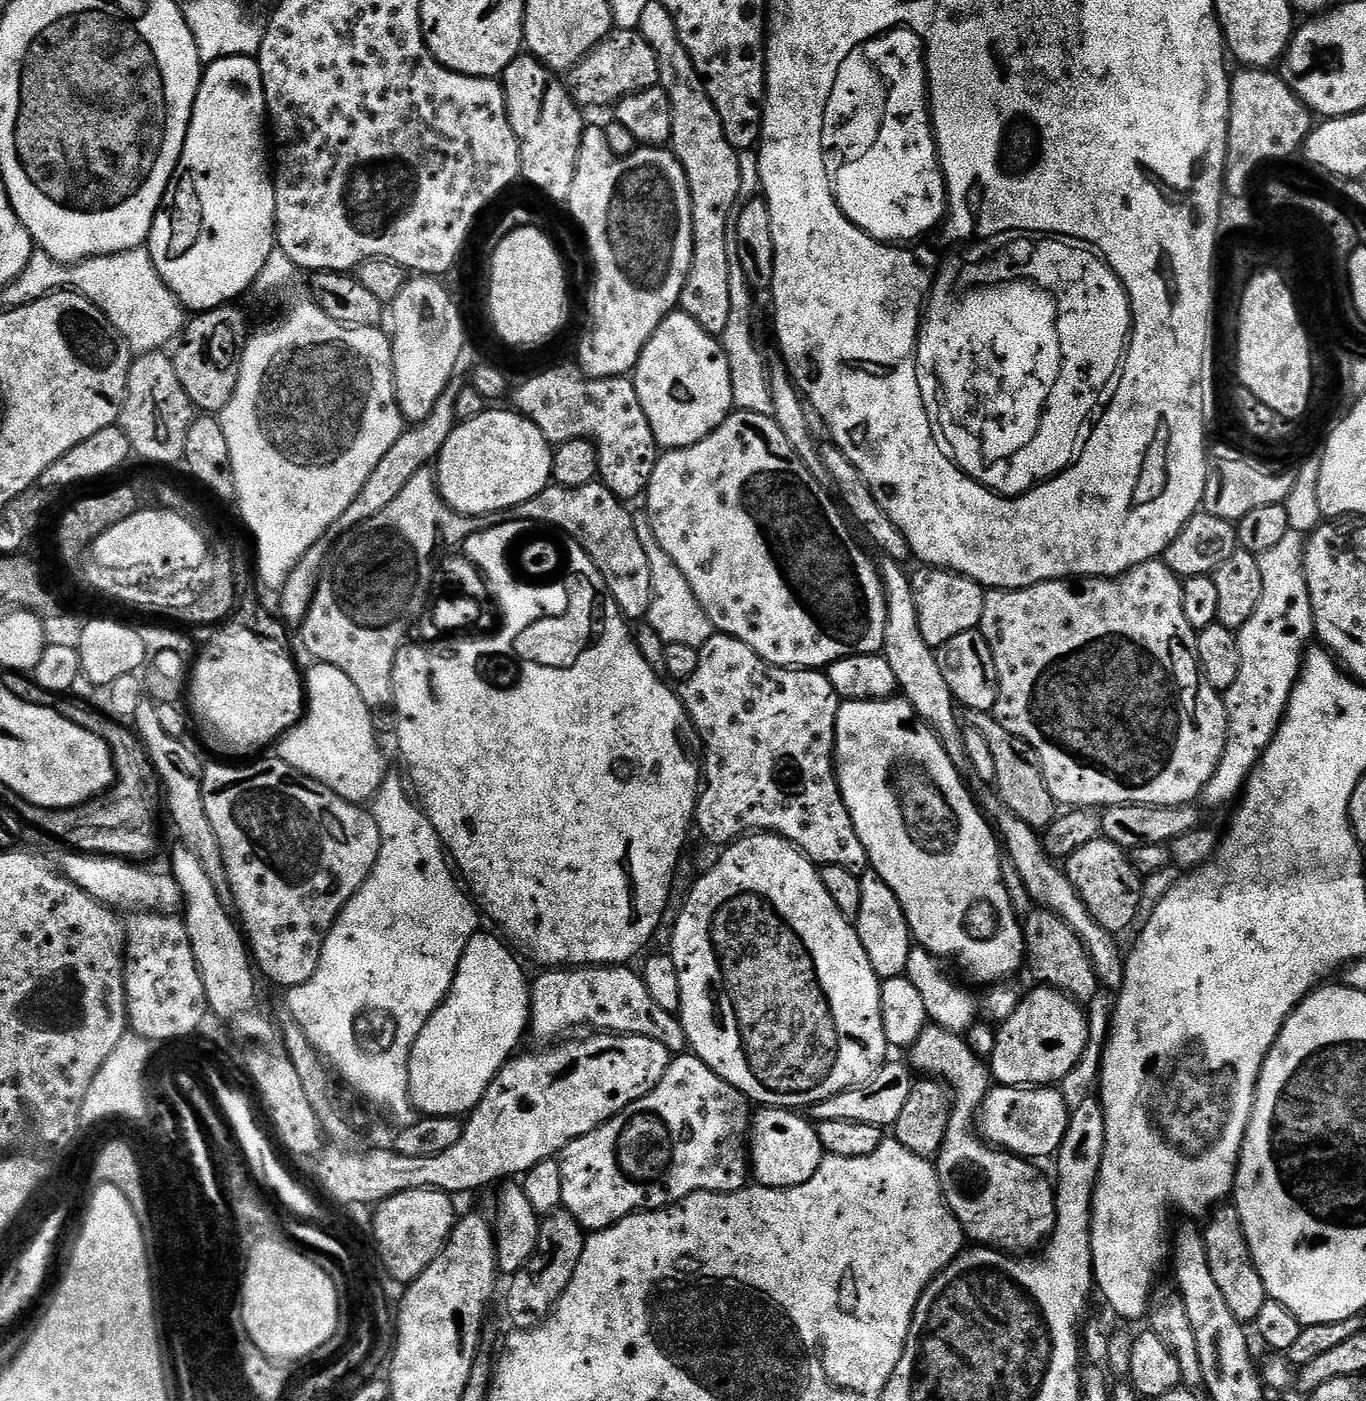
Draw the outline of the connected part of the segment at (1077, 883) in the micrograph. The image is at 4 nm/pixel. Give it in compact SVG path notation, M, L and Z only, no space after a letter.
M1103 838L1091 840L1082 846L1082 850L1074 850L1074 854L1068 857L1066 871L1074 890L1078 890L1086 910L1090 910L1098 926L1113 934L1121 934L1135 922L1140 912L1142 877L1129 862L1125 849Z

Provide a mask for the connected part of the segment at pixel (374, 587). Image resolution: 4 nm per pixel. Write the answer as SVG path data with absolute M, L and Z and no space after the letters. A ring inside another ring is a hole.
M431 467L418 470L410 482L406 482L402 494L382 510L382 514L374 514L365 524L353 528L351 532L341 535L340 541L329 551L326 563L320 570L320 578L316 581L316 593L308 613L304 615L303 624L299 625L300 640L304 648L313 657L313 661L338 666L354 686L358 686L358 694L373 710L388 708L392 703L392 663L397 653L398 638L413 631L416 619L425 615L430 603L432 573L434 561L443 557L447 548L459 549L464 541L477 533L477 524L487 528L489 524L499 524L509 517L519 517L535 524L551 526L566 536L571 536L584 547L584 552L596 564L596 569L602 574L607 592L614 598L618 610L629 622L640 622L647 617L652 601L652 579L650 578L650 562L646 558L646 550L642 550L642 542L638 542L638 530L634 530L633 513L627 512L625 505L605 484L593 482L577 488L558 488L549 486L543 488L534 498L522 502L516 508L505 512L486 514L474 520L467 520L449 507L440 497L436 487L436 478ZM384 636L384 644L374 640Z

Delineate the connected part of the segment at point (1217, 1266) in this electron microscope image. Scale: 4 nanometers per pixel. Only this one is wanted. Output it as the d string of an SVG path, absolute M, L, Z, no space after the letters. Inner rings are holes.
M1234 1206L1224 1207L1217 1207L1207 1217L1208 1225L1202 1228L1206 1262L1210 1264L1210 1274L1214 1274L1214 1282L1218 1282L1222 1298L1226 1298L1226 1306L1230 1306L1230 1314L1234 1314L1234 1318L1242 1322L1252 1322L1255 1321L1258 1310L1269 1300L1268 1291L1252 1260L1238 1210Z

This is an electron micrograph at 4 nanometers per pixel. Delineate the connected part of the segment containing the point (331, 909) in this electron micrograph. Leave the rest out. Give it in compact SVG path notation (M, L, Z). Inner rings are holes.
M279 758L271 759L257 759L255 762L245 763L243 766L229 766L224 762L212 762L216 764L210 765L209 768L207 765L201 771L200 785L202 786L202 806L206 812L206 818L209 819L210 826L213 827L214 838L217 839L217 844L222 852L222 862L228 879L230 900L236 903L236 912L240 915L238 924L242 929L242 935L251 959L254 961L261 977L264 975L270 983L277 984L281 990L287 990L294 986L302 986L302 982L310 982L310 978L314 978L314 970L318 970L320 948L324 945L325 936L332 929L332 923L340 917L340 911L344 909L344 905L350 902L353 894L366 882L366 878L378 858L380 831L376 825L375 815L371 811L365 810L361 805L346 802L341 796L334 794L334 790L322 786L318 781L311 780L308 776L302 775L301 772L294 771Z

